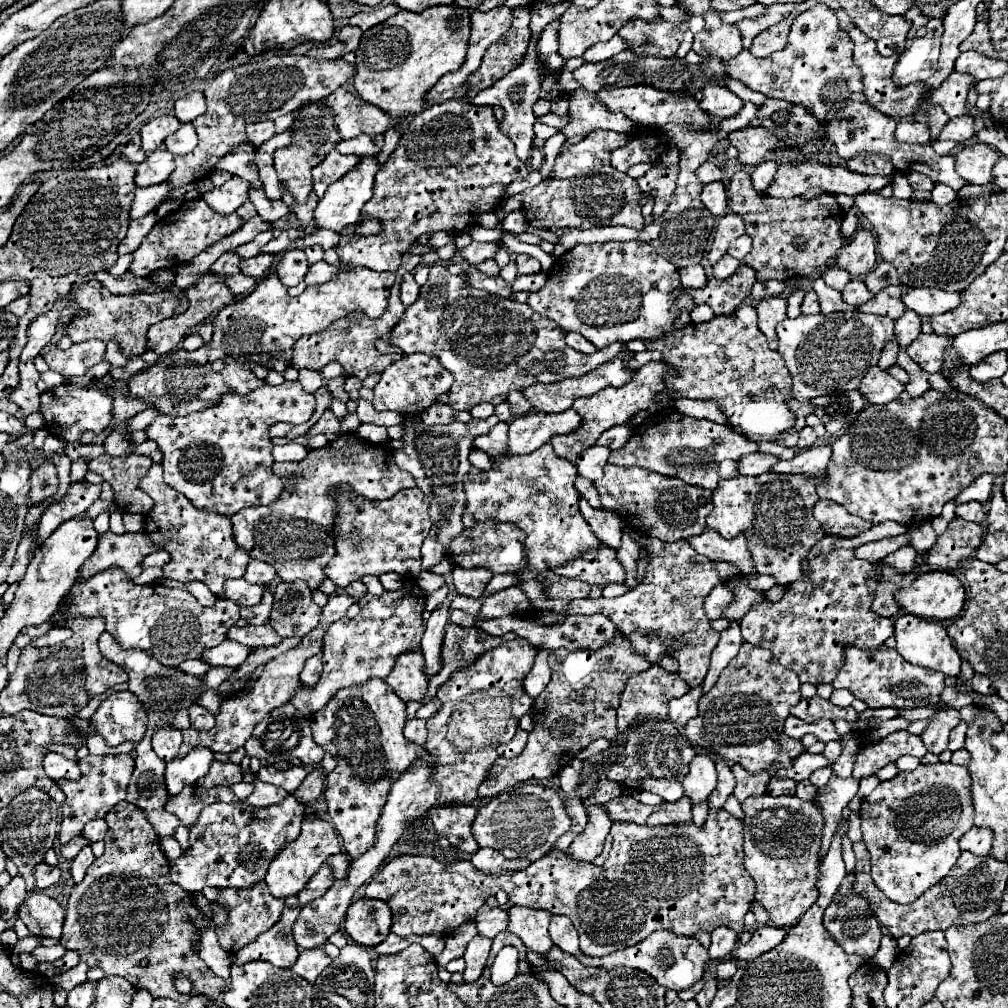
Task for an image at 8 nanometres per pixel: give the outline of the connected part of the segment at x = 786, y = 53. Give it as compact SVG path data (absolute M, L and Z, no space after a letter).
M818 3L794 19L788 43L782 51L758 59L752 57L748 49L742 49L736 57L726 63L726 67L730 77L740 79L752 91L758 91L772 99L788 101L792 105L802 105L806 111L812 111L812 115L818 115L822 123L830 123L826 139L836 145L838 157L852 159L858 153L882 153L888 155L892 159L892 165L902 173L918 171L928 175L934 183L946 183L956 191L962 189L966 183L954 171L956 159L952 155L936 155L930 143L896 143L896 121L868 105L864 99L862 75L860 67L856 67L852 59L852 47L854 43L848 33L840 29L834 9L824 3Z

